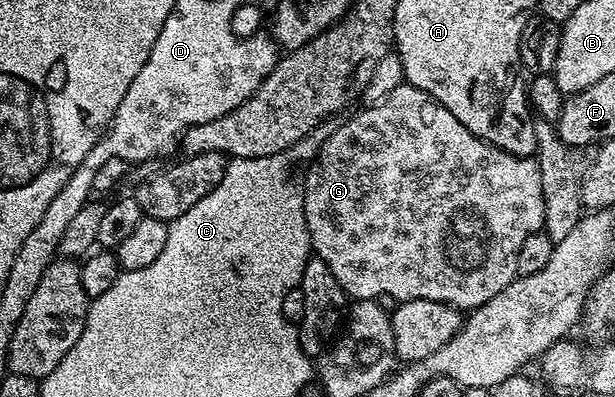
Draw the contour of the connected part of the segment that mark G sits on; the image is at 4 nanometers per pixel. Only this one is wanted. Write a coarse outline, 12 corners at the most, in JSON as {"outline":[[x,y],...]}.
{"outline":[[410,85],[303,181],[352,300],[467,313],[543,230],[538,162]]}

